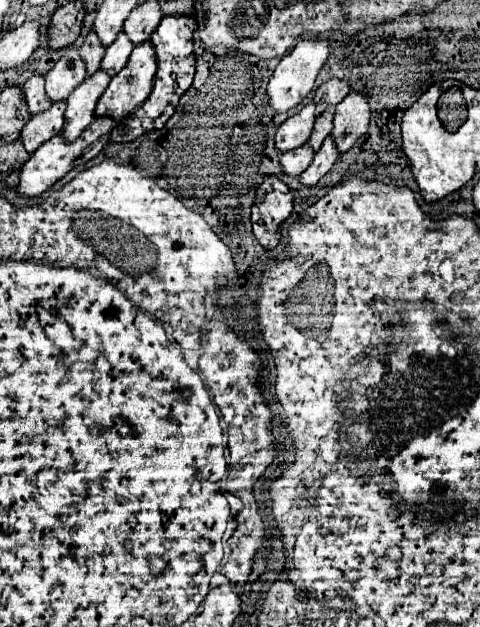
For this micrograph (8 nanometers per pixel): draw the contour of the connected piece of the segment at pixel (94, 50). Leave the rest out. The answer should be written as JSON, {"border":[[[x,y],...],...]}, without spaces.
{"border":[[[91,29],[91,31],[87,33],[83,45],[81,45],[81,57],[83,57],[85,65],[87,65],[87,75],[91,75],[91,73],[95,73],[95,71],[99,69],[101,59],[103,59],[103,55],[105,55],[105,49],[107,49],[107,47],[99,41],[97,33],[93,33],[93,29]]]}

